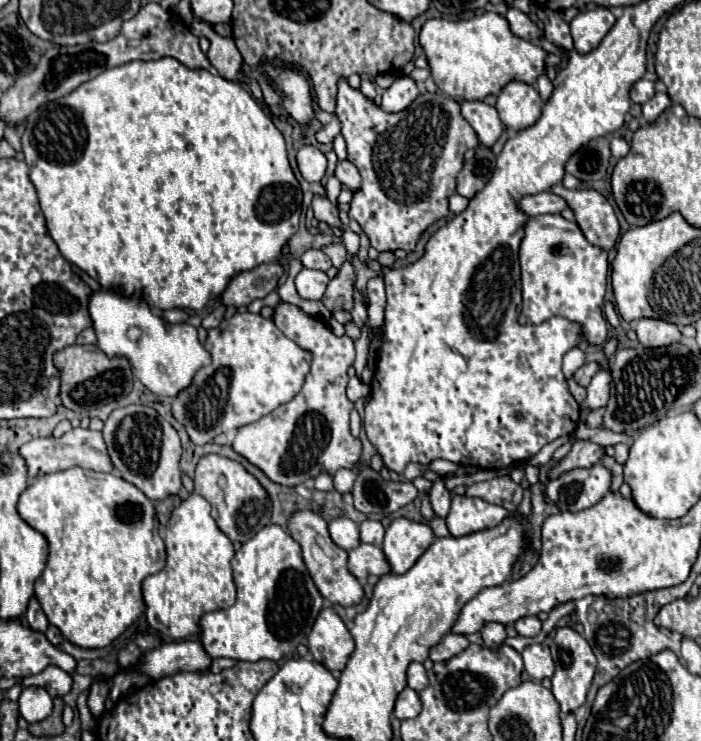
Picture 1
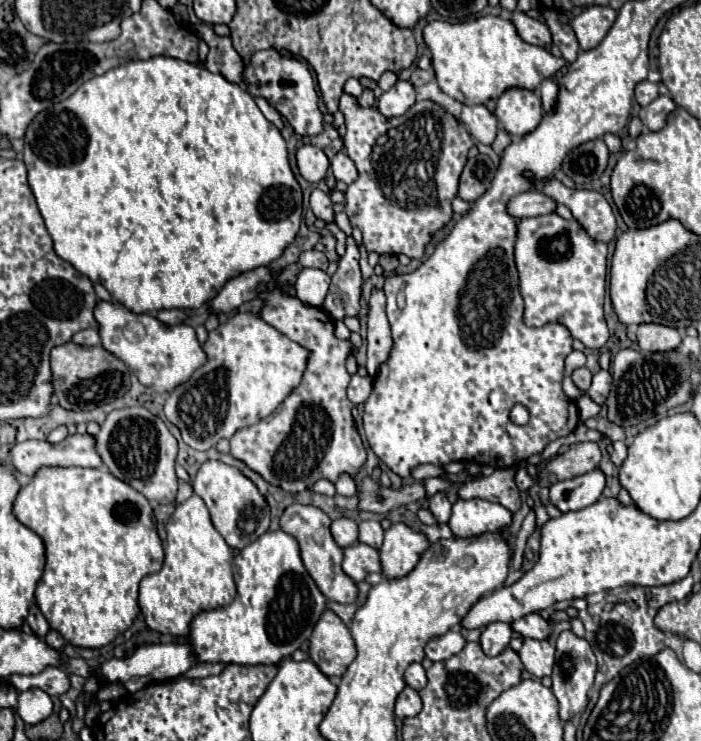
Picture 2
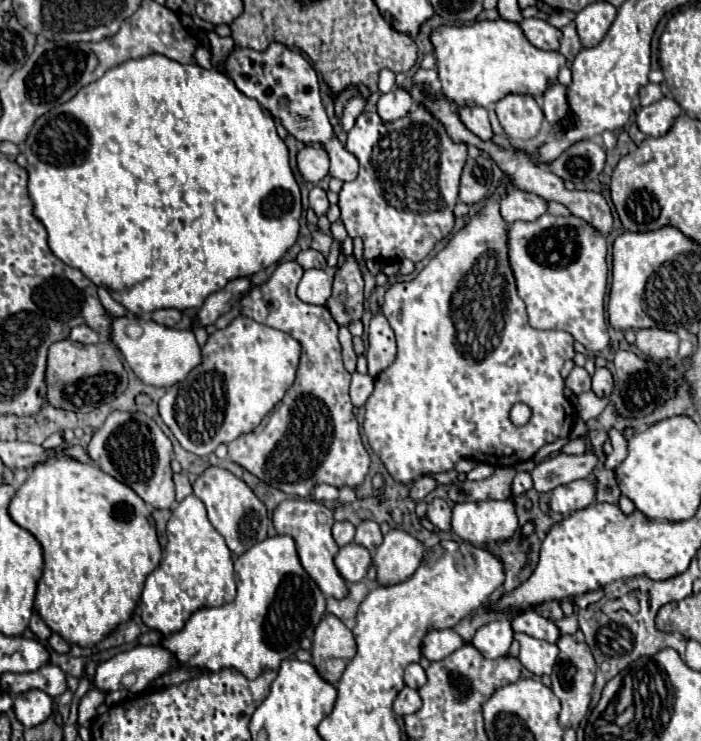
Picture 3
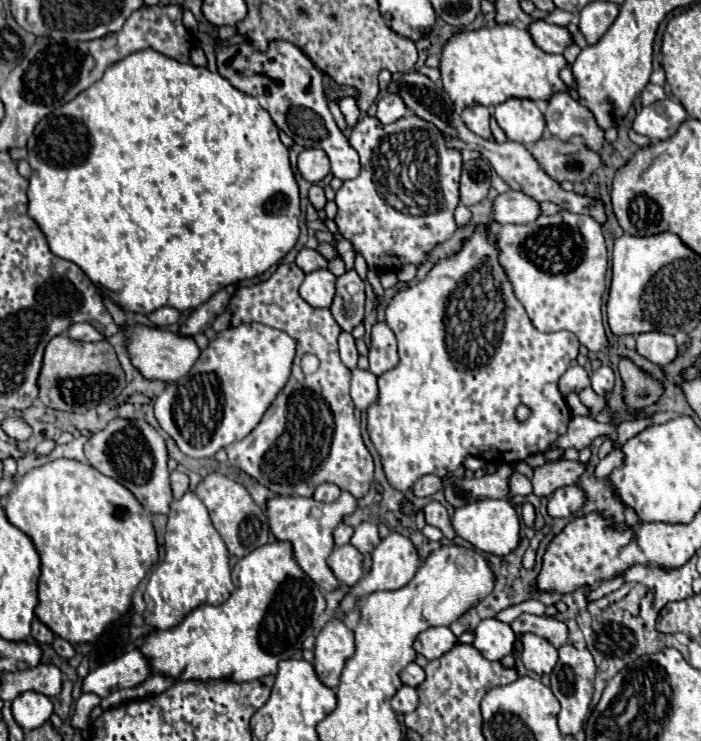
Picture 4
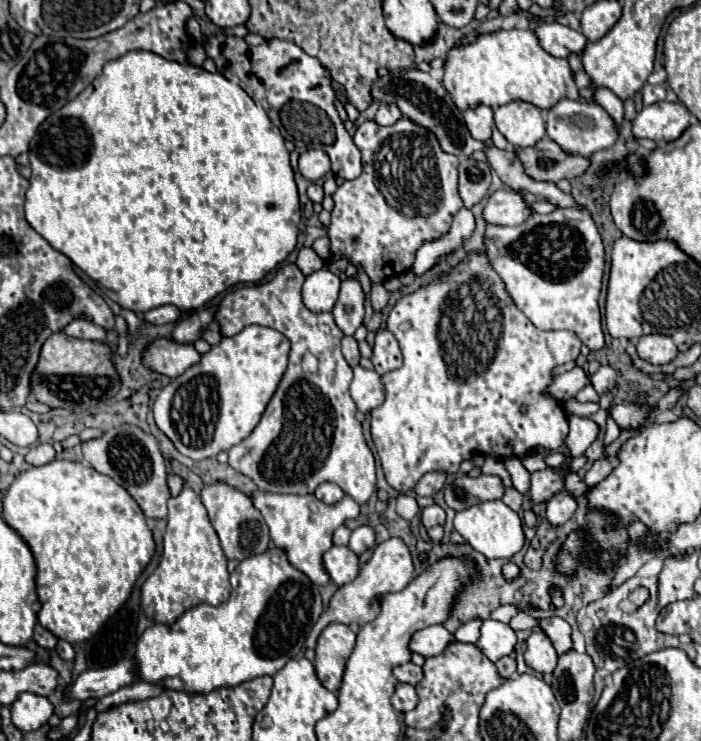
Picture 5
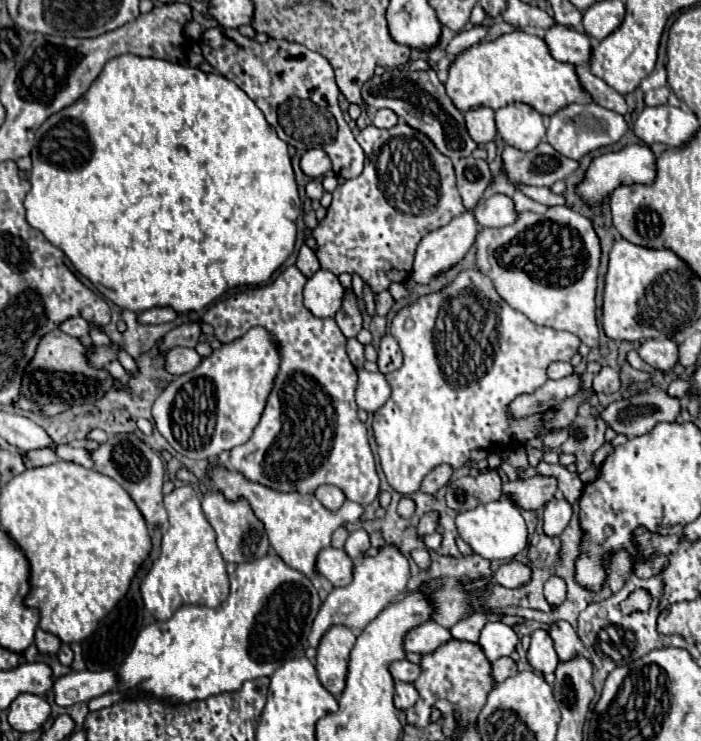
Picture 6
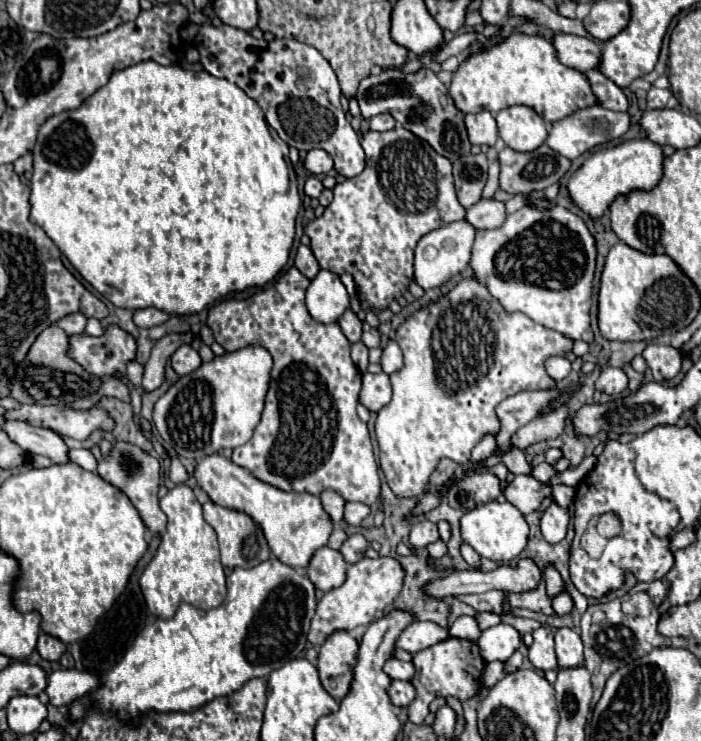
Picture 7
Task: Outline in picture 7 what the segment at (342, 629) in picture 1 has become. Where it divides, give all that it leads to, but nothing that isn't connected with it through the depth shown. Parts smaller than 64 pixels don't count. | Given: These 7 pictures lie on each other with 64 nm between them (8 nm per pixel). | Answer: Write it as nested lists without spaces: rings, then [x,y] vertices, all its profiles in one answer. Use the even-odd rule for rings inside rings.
[[[338,630],[332,636],[328,636],[318,652],[316,668],[322,676],[324,690],[334,700],[342,700],[350,690],[356,652],[358,652],[358,640],[344,630]]]

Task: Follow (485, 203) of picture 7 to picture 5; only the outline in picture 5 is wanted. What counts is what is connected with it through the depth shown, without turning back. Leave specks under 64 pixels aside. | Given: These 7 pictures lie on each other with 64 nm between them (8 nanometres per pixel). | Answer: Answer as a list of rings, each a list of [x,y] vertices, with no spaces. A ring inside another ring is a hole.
[[[498,190],[490,196],[488,204],[484,206],[484,220],[488,224],[498,226],[516,226],[532,216],[532,208],[528,202],[514,190]]]

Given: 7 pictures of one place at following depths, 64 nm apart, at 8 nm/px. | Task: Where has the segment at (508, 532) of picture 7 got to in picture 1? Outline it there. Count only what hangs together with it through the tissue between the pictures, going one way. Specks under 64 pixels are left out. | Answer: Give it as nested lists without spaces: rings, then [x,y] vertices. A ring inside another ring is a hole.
[[[454,494],[452,508],[446,516],[446,526],[452,536],[466,536],[486,528],[498,526],[508,516],[508,510],[488,504],[482,498],[468,498]]]

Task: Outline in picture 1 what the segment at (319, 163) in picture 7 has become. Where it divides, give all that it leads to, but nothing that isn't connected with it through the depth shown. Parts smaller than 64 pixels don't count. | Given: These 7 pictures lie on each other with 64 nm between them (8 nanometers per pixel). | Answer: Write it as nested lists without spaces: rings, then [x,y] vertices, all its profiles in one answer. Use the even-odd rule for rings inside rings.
[[[310,144],[302,146],[298,150],[296,160],[298,160],[300,174],[306,182],[320,182],[324,178],[324,174],[326,174],[326,156],[318,148],[314,148]]]

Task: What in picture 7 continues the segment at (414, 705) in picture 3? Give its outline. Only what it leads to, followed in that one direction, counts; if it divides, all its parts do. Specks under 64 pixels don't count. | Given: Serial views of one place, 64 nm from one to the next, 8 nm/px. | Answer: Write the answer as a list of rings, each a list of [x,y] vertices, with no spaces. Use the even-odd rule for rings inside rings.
[[[392,680],[390,688],[388,688],[388,694],[390,694],[390,700],[394,706],[408,706],[414,698],[416,698],[416,690],[410,682],[404,682],[404,680]]]

